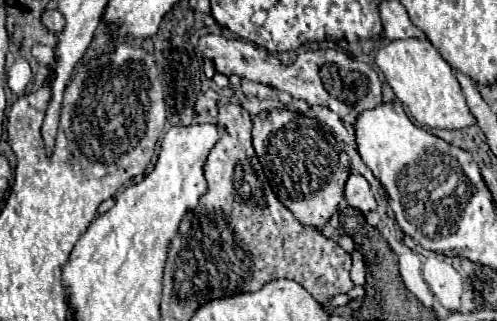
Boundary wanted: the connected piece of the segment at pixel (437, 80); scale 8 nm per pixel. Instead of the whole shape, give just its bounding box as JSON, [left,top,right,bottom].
[376,38,476,130]

